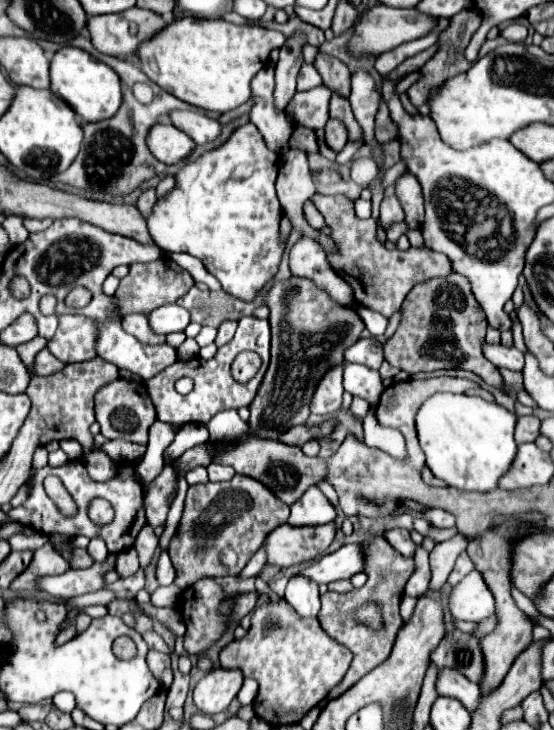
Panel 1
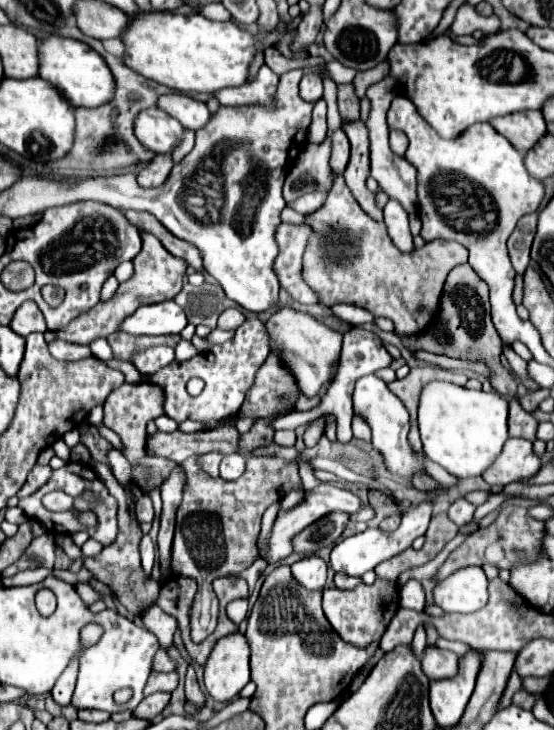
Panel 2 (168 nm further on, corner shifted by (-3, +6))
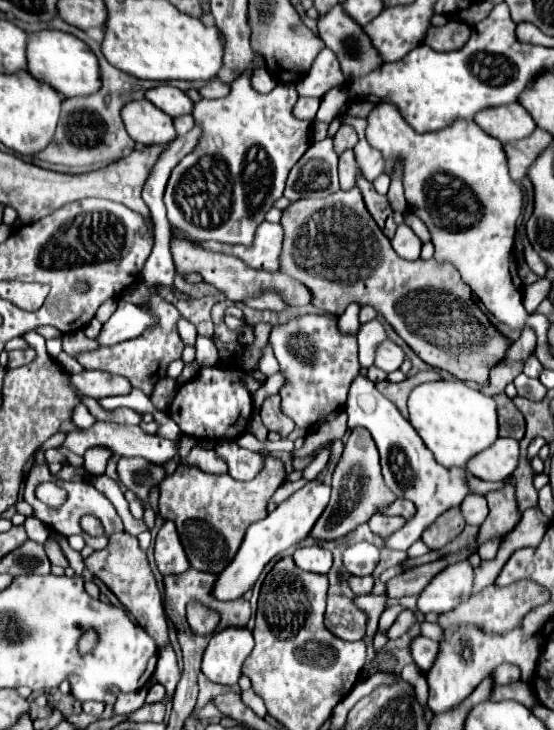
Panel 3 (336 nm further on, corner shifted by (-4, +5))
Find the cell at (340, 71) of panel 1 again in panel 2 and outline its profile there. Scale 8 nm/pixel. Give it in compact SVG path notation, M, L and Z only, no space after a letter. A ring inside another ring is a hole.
M351 82L337 86L337 102L343 120L359 120L359 98Z

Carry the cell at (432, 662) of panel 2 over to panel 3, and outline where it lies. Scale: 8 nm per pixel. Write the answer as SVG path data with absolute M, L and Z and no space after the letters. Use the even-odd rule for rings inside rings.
M418 635L410 641L410 655L414 659L414 663L420 667L420 671L428 671L428 667L432 667L436 655L438 655L438 645L436 641Z

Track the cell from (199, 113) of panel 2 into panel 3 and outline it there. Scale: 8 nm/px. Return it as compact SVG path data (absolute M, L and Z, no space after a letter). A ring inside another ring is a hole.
M166 83L148 89L146 99L152 101L158 109L162 109L170 117L180 117L180 115L192 113L192 101L184 95L184 91L180 91L178 87L166 85Z

